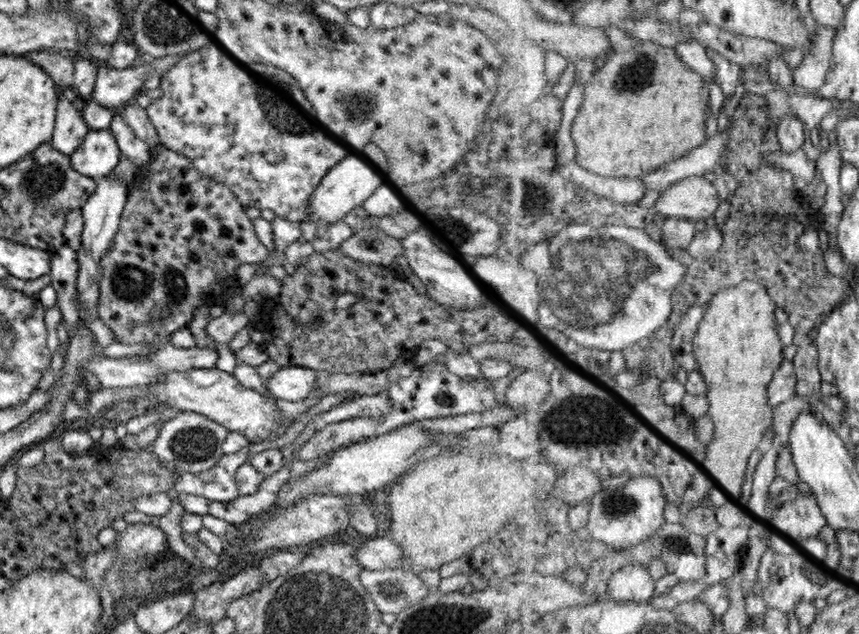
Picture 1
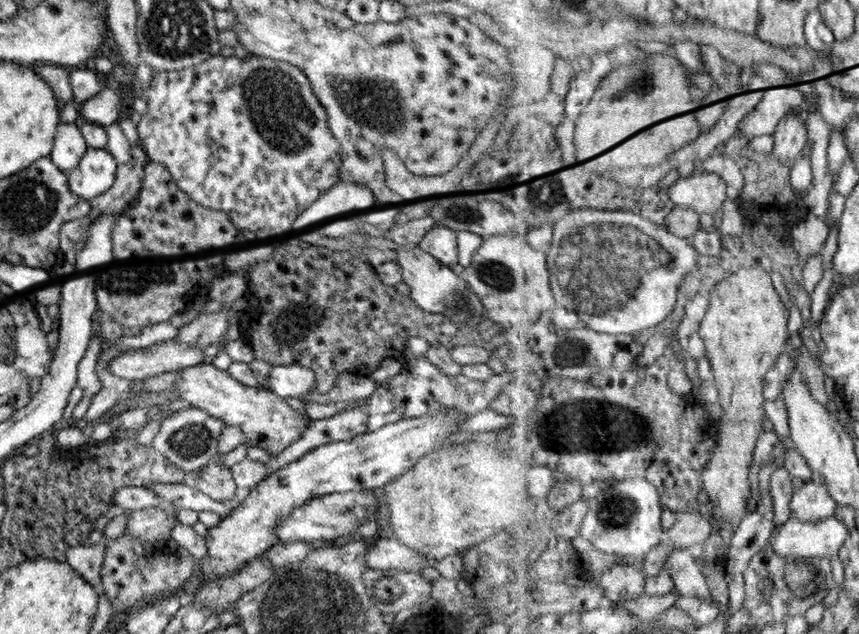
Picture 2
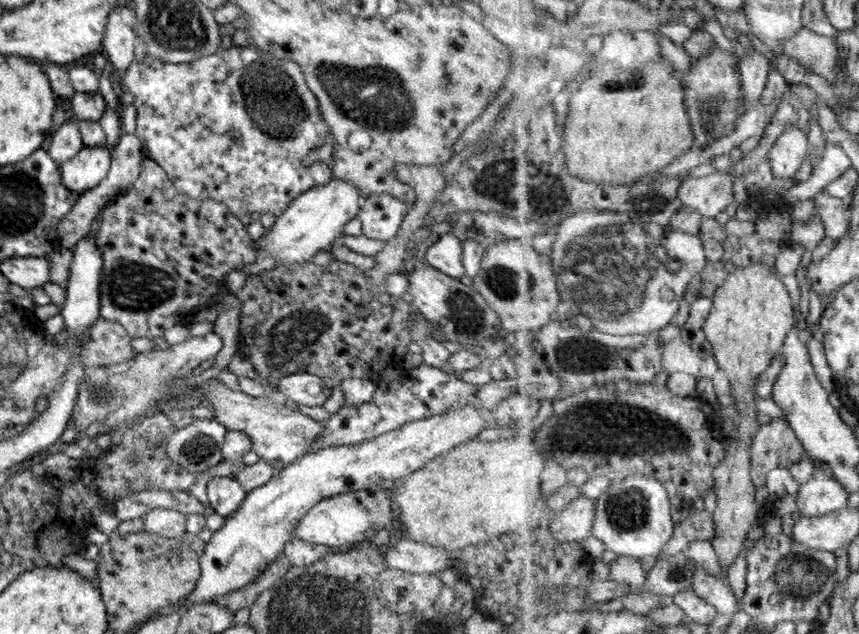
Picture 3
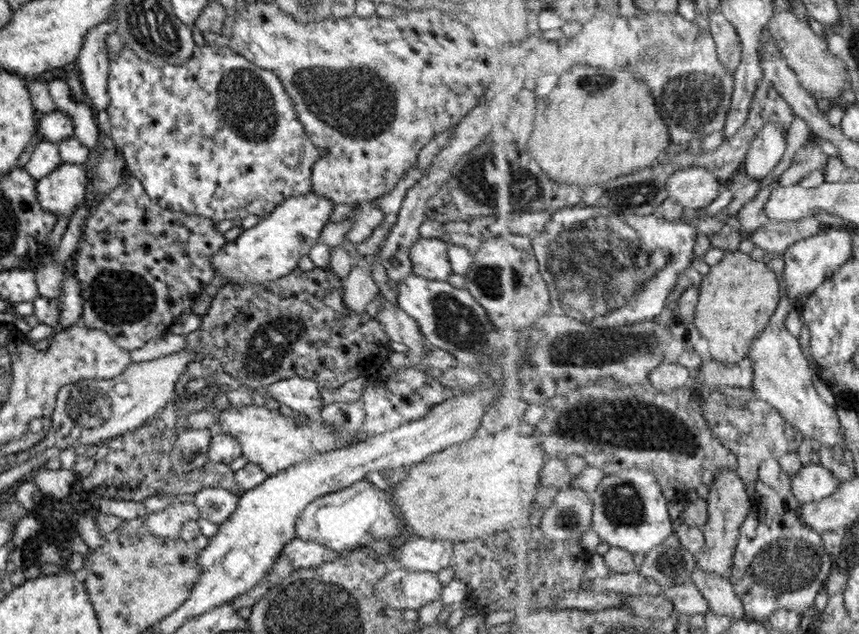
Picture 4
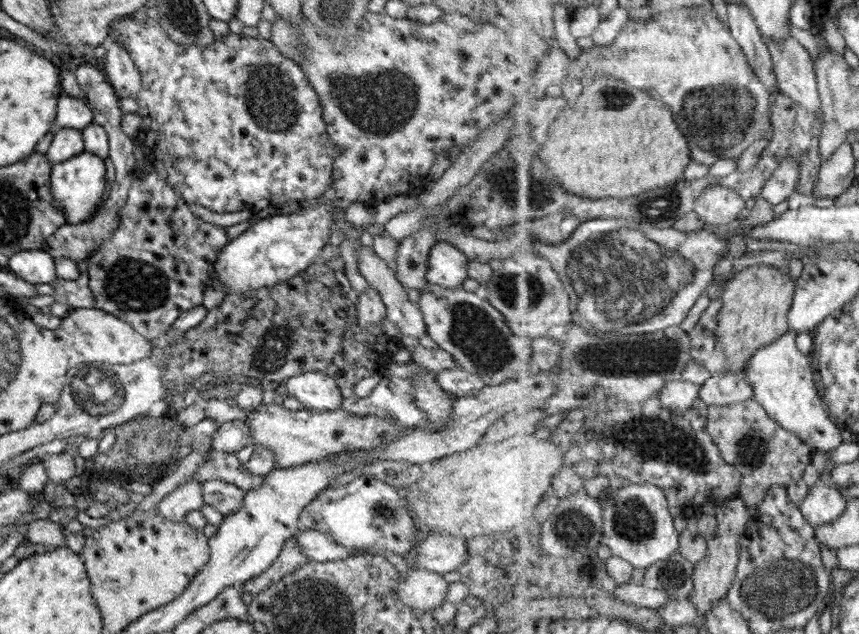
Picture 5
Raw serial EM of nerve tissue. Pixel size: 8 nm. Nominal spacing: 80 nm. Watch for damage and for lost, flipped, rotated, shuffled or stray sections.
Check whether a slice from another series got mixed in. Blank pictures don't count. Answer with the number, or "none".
none

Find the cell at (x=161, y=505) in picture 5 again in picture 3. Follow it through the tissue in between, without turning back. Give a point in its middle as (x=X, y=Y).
(x=167, y=523)

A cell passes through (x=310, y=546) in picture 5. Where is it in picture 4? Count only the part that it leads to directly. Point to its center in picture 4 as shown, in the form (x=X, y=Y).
(x=303, y=553)

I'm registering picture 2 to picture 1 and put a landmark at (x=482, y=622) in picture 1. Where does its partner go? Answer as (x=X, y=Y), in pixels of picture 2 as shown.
(x=477, y=624)

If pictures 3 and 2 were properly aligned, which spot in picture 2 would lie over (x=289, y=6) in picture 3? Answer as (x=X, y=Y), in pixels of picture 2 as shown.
(x=293, y=11)

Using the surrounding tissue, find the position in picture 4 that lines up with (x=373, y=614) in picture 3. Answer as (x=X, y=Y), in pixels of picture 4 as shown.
(x=369, y=616)

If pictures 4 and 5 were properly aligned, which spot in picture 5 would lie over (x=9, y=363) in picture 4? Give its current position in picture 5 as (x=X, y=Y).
(x=21, y=344)

